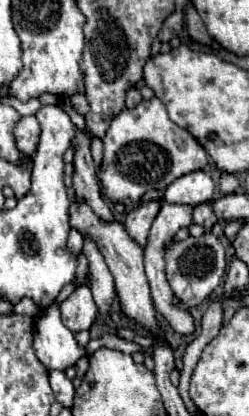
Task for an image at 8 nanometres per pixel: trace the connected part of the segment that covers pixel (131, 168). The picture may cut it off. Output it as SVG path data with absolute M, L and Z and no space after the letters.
M158 97L144 99L134 109L124 107L120 113L116 113L110 121L110 127L108 127L102 143L104 143L104 159L102 159L98 177L102 183L102 193L112 205L122 203L126 207L134 207L140 203L140 199L146 191L150 191L150 189L164 191L178 177L192 173L192 171L202 171L208 165L208 153L186 129L180 129L176 123L172 123L168 119L166 107Z

